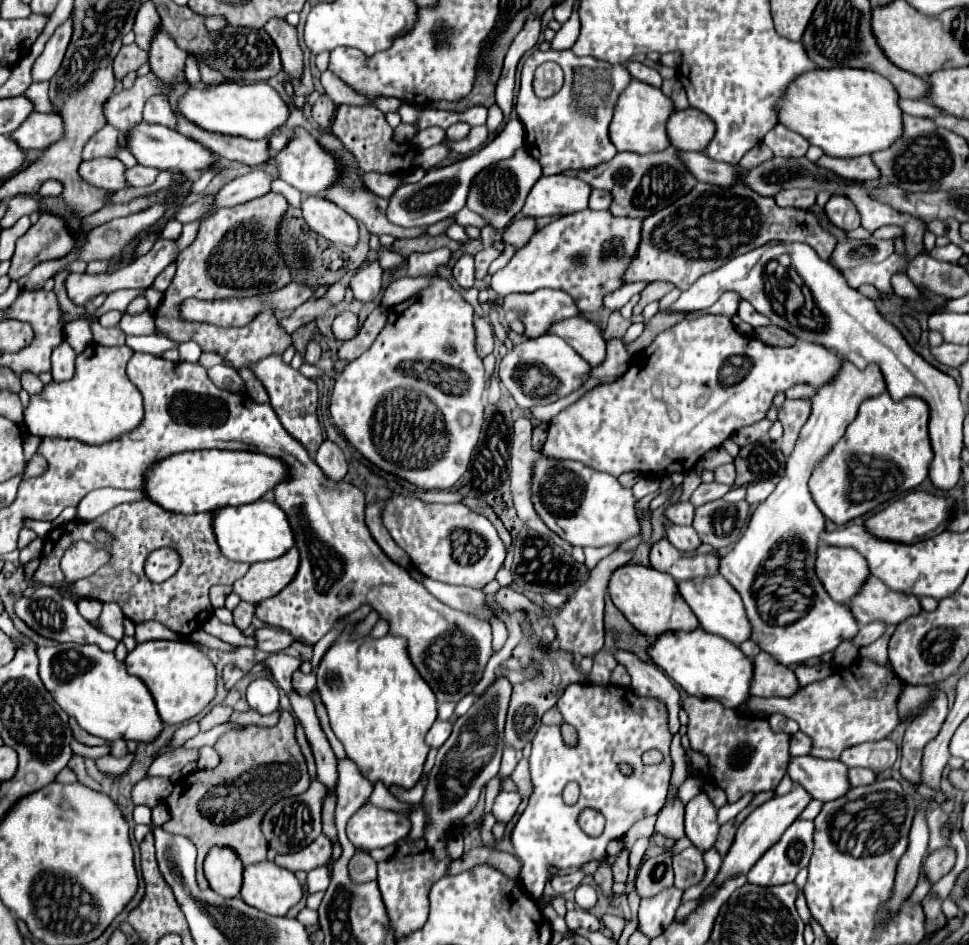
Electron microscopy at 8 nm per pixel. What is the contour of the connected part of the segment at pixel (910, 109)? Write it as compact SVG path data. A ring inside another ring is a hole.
M899 99L899 107L901 107L903 113L911 113L911 115L919 115L919 117L931 117L931 119L937 113L941 113L927 99L921 99L921 101L905 101L905 99Z

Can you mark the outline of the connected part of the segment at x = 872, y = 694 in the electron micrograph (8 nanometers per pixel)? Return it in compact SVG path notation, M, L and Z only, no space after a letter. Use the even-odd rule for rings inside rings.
M859 657L847 667L837 667L829 677L803 687L791 697L749 697L745 707L753 713L781 713L799 723L799 729L811 737L813 749L809 755L819 759L839 759L841 751L859 743L879 741L891 735L899 725L897 701L905 683L895 675L891 663L875 663Z

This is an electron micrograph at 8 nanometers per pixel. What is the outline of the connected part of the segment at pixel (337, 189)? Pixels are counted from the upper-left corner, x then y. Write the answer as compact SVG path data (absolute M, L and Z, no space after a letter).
M327 131L323 137L321 137L321 145L325 145L327 149L335 151L335 155L339 157L341 165L343 165L343 177L339 183L335 183L333 187L327 189L327 199L333 201L335 205L339 205L341 209L345 209L347 213L351 213L357 221L361 221L369 233L373 235L393 235L395 239L411 239L411 237L419 237L419 235L425 235L425 227L417 227L417 229L403 229L403 227L397 227L393 223L387 221L385 217L385 209L387 209L387 199L381 199L369 191L365 191L363 187L359 187L359 169L357 169L357 161L353 159L353 155L349 151L343 149L341 141L331 133Z

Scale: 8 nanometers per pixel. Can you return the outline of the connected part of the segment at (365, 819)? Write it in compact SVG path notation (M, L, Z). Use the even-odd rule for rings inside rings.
M365 803L347 823L347 837L355 847L377 849L401 841L411 831L407 815Z

